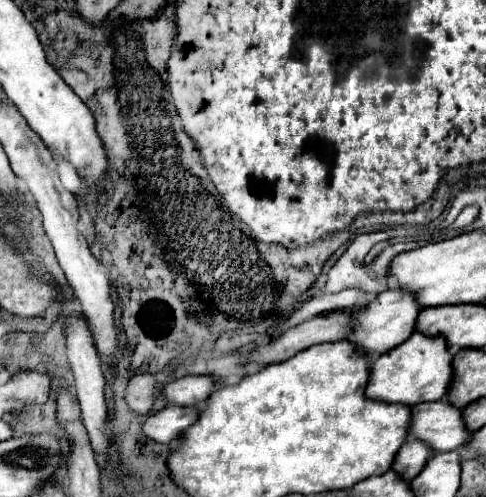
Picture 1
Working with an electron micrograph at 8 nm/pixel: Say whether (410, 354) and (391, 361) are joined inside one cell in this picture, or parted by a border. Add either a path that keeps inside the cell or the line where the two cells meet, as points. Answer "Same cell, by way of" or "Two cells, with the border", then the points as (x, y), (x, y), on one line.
Same cell, by way of (395, 355)

